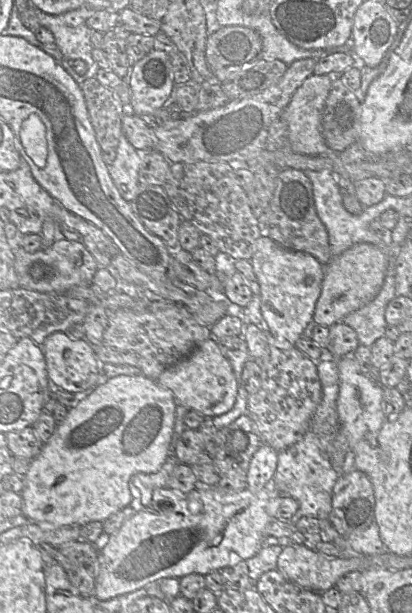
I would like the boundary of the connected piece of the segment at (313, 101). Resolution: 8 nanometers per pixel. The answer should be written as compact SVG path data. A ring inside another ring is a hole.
M311 75L295 91L286 108L288 114L288 140L291 150L306 155L334 152L325 143L321 133L321 116L331 87L327 75Z

